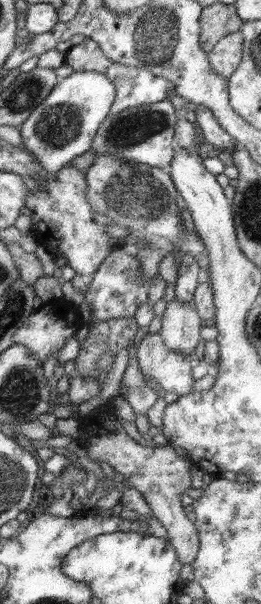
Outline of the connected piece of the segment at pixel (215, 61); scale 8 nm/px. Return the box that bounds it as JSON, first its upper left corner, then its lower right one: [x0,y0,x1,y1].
[208,32,243,80]

